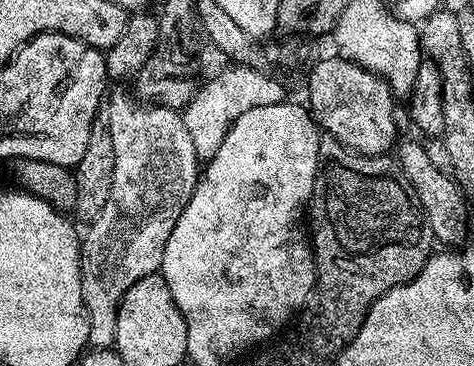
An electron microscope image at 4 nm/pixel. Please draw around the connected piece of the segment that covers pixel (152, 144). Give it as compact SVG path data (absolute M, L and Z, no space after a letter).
M116 91L107 96L106 125L110 129L110 138L114 141L114 169L110 197L106 197L106 205L87 224L80 244L80 276L82 277L82 301L90 317L89 344L93 348L111 348L116 341L116 311L120 307L122 297L134 281L147 275L155 275L162 265L162 257L166 249L166 241L170 241L170 233L182 213L182 209L190 201L196 188L197 178L202 170L201 160L194 153L194 145L190 141L190 133L186 133L183 114L179 110L153 105L141 101L135 94L127 95L124 91Z

